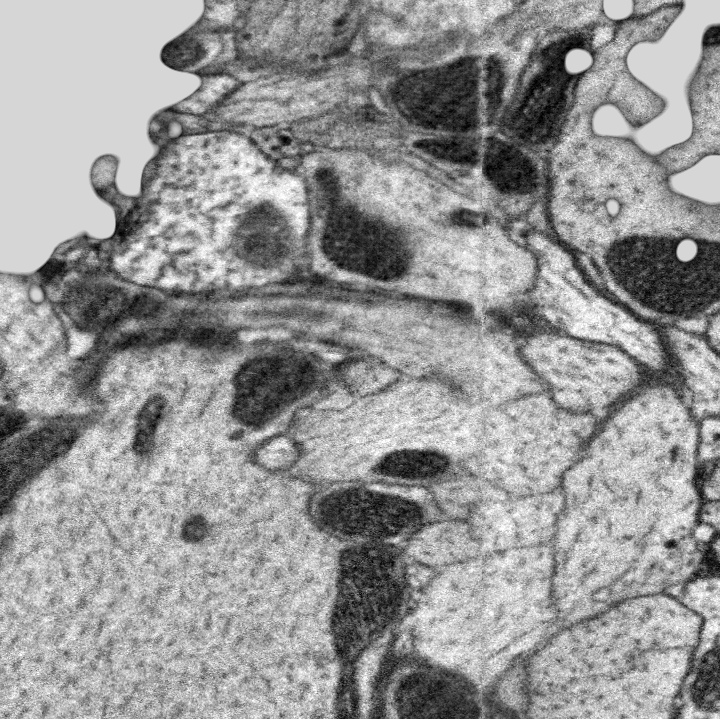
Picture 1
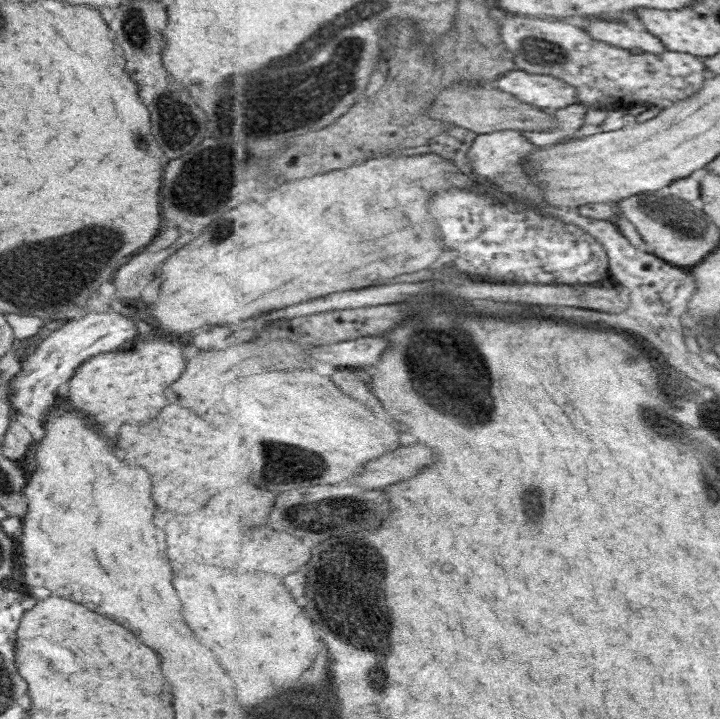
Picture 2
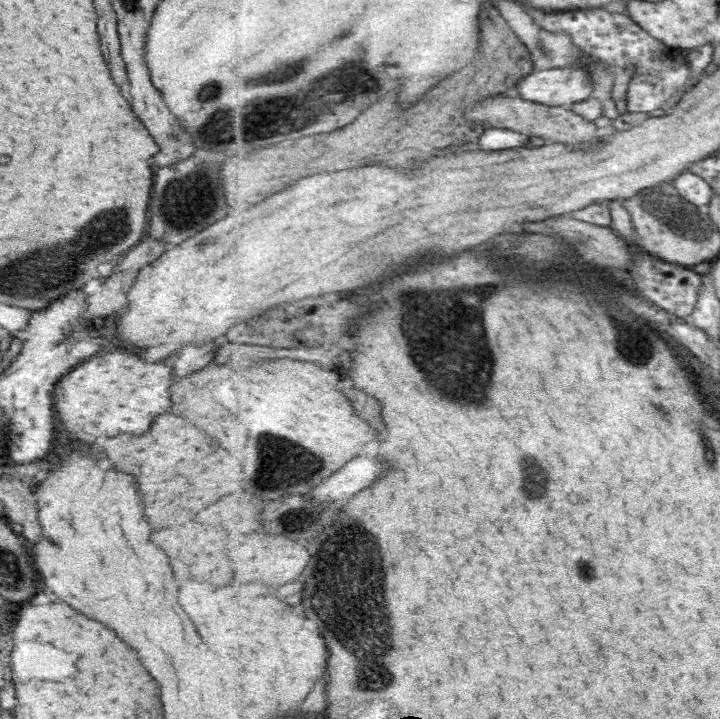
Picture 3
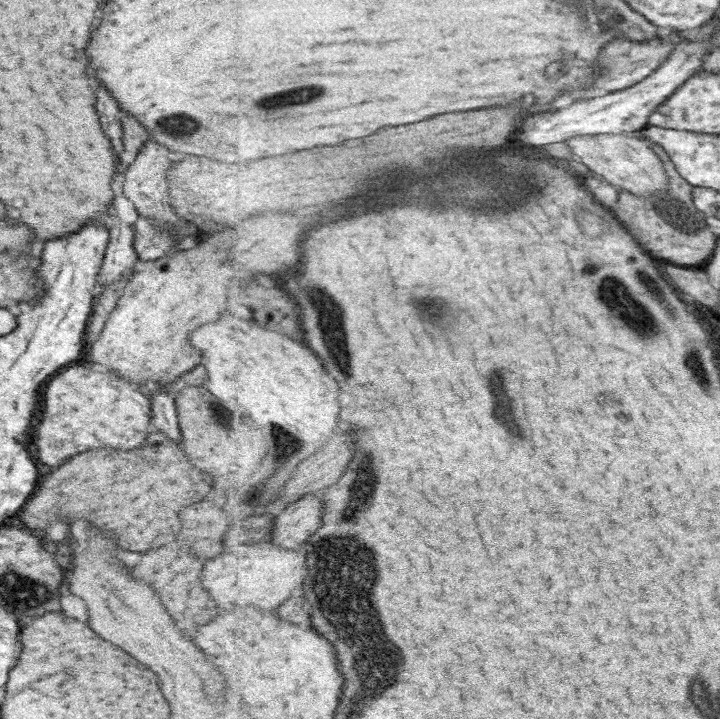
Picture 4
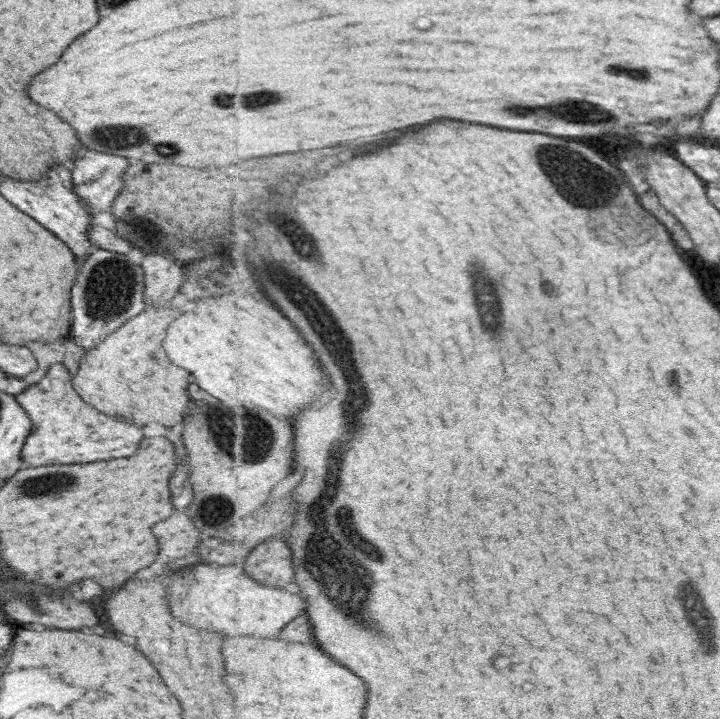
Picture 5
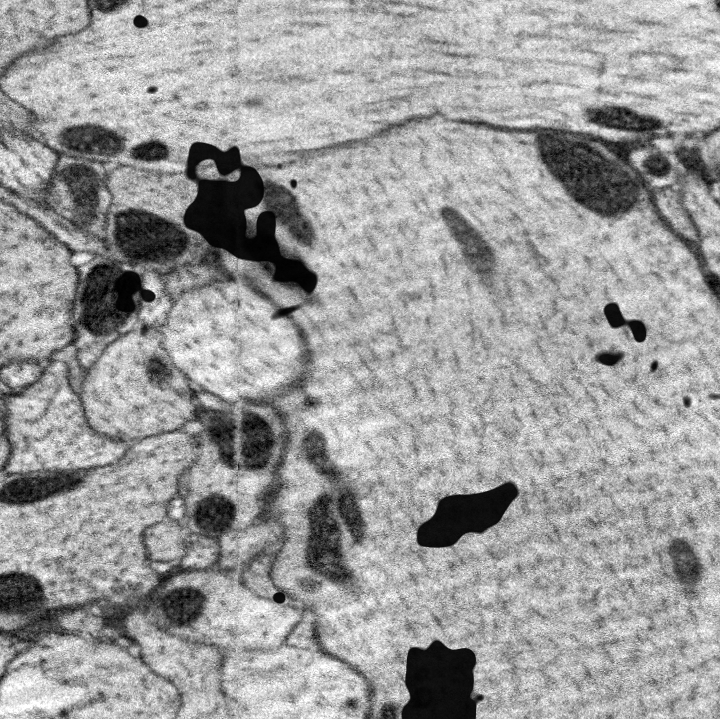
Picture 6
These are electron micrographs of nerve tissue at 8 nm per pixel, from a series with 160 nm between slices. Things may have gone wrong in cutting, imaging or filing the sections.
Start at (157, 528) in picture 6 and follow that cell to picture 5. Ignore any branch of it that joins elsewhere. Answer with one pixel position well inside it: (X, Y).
(176, 538)

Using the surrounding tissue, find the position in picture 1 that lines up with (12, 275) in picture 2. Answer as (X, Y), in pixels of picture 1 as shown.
(707, 275)

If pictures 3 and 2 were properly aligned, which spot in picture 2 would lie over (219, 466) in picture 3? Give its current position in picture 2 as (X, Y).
(219, 466)

